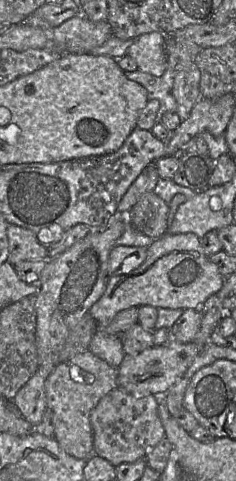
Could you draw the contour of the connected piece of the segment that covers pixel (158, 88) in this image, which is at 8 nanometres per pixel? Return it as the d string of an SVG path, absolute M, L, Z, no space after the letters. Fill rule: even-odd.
M168 67L160 77L153 76L137 69L134 72L125 72L128 79L141 84L148 93L148 101L156 99L160 103L160 108L156 116L156 124L162 120L166 112L176 113L177 102L172 95L174 77L172 70Z

